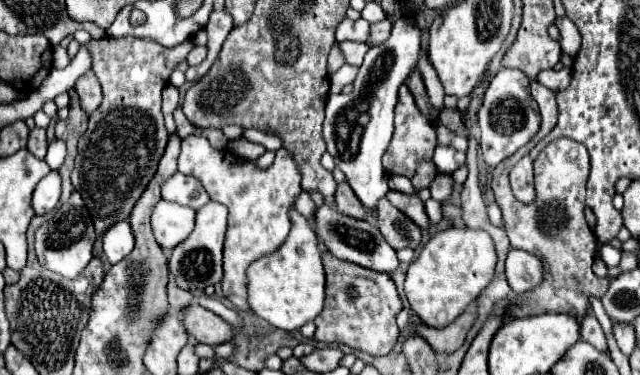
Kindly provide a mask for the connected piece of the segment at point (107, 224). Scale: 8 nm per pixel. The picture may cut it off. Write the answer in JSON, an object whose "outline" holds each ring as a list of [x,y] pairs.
{"outline":[[[92,39],[88,43],[88,51],[92,57],[92,71],[96,73],[100,85],[102,85],[102,103],[88,119],[88,129],[80,137],[78,143],[78,155],[76,155],[76,167],[72,173],[72,185],[82,195],[86,209],[90,211],[96,237],[102,237],[114,223],[128,219],[130,211],[134,209],[136,201],[140,199],[142,191],[148,187],[150,179],[154,177],[154,171],[158,167],[158,161],[164,153],[164,147],[168,143],[168,131],[164,127],[164,117],[160,113],[160,93],[174,71],[174,67],[186,59],[190,49],[194,47],[192,41],[184,41],[176,47],[162,47],[158,43],[150,43],[146,39]]]}

